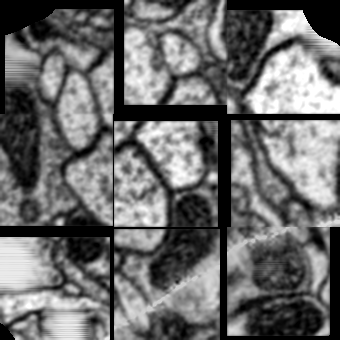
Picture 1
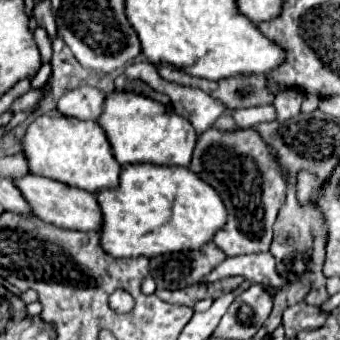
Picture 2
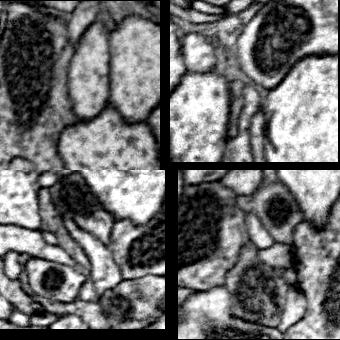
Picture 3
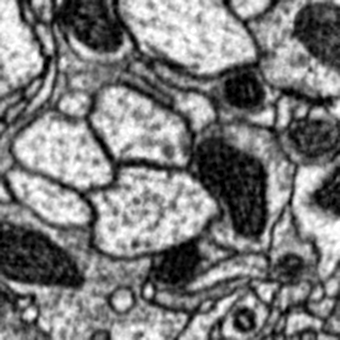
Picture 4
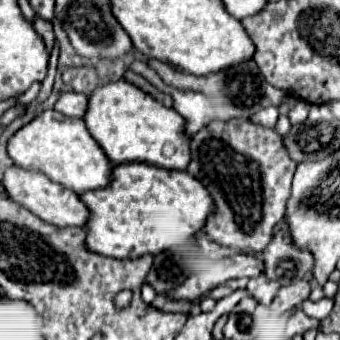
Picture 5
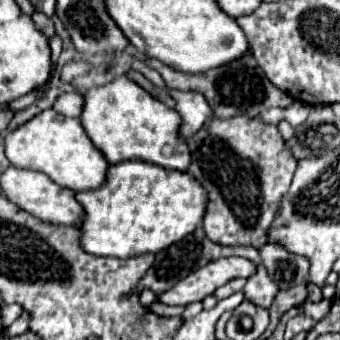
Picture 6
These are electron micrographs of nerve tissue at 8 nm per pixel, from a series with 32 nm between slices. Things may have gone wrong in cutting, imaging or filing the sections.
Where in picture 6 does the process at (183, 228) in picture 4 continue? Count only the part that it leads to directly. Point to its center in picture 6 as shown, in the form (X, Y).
(145, 209)

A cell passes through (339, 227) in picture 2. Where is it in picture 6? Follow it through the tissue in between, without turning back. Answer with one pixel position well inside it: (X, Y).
(330, 195)

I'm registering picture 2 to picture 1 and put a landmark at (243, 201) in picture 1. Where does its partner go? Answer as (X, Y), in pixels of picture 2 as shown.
(232, 124)

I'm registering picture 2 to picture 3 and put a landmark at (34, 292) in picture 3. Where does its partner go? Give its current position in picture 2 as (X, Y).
(249, 339)

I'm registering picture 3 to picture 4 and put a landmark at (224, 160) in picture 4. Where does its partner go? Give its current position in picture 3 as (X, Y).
(206, 216)

